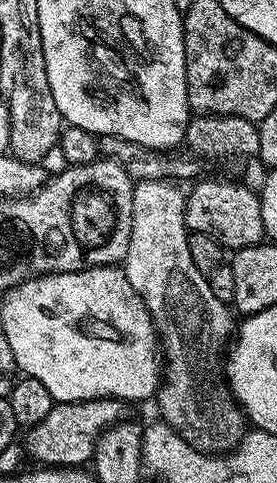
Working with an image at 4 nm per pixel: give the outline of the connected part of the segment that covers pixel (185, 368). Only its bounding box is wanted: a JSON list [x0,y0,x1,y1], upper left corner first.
[122,180,249,454]

